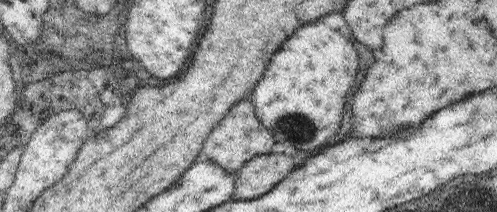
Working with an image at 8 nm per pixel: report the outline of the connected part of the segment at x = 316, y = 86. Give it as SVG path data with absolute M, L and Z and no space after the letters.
M322 21L308 23L288 37L252 91L256 115L262 125L272 131L278 143L288 141L290 149L296 147L312 151L338 131L346 95L352 89L356 71L358 53L354 45L342 33L326 27Z

